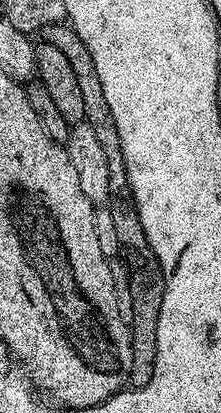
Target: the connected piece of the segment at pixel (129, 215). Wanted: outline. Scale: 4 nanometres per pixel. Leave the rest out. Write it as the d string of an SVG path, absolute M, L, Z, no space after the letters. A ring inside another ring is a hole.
M63 23L60 25L45 25L40 31L42 41L52 43L52 47L57 47L60 52L68 58L68 63L72 67L72 72L76 75L80 83L80 92L84 94L84 115L86 124L92 127L93 134L101 144L101 150L104 151L105 158L108 161L108 178L110 188L109 200L112 204L109 206L112 215L112 224L116 227L116 239L124 241L130 249L130 255L142 255L134 259L134 267L138 267L132 275L132 269L126 269L130 277L132 295L132 321L130 323L130 342L132 343L132 367L130 368L129 384L135 389L144 387L148 379L152 379L152 371L156 367L156 327L160 319L160 303L164 299L163 277L156 279L150 259L144 259L144 247L146 236L142 233L140 215L135 211L130 195L130 184L126 174L126 164L124 155L120 147L120 135L116 131L116 123L112 119L112 111L108 111L108 99L104 99L104 87L100 83L100 75L96 75L96 63L92 63L92 55L88 47L84 47L84 39L76 35L73 25Z

